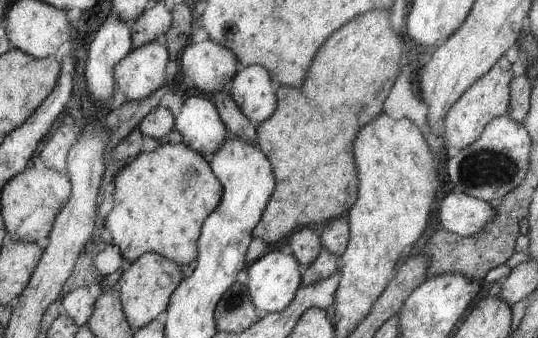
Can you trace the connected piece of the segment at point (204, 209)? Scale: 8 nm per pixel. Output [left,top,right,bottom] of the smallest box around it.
[105,106,223,265]

